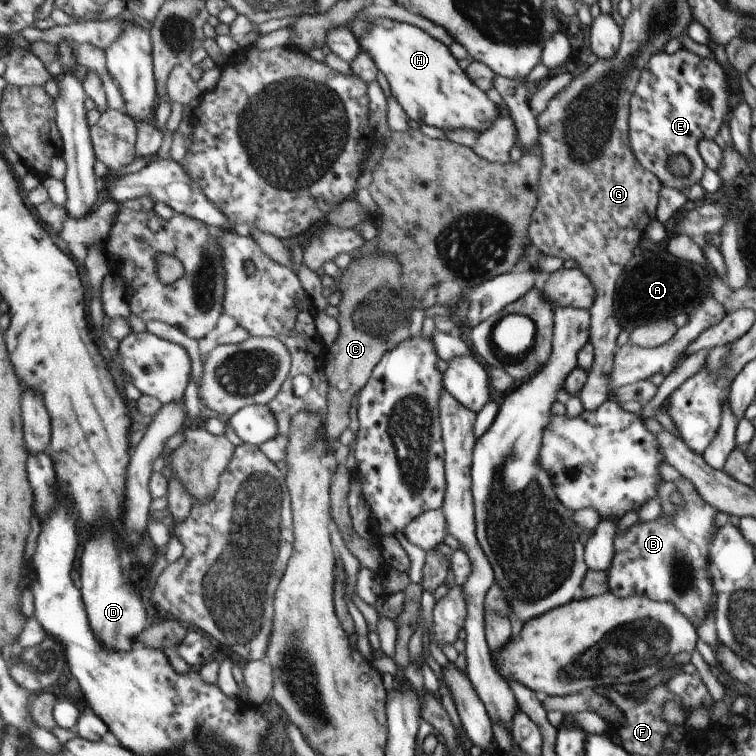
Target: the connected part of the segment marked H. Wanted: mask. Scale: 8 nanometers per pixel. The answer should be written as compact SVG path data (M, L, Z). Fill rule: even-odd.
M359 13L347 28L355 36L357 46L367 54L369 60L373 60L375 70L384 75L391 96L397 100L408 120L441 131L465 128L481 133L499 116L497 106L467 78L466 72L457 66L449 50L423 30L389 18L368 19L359 16Z

